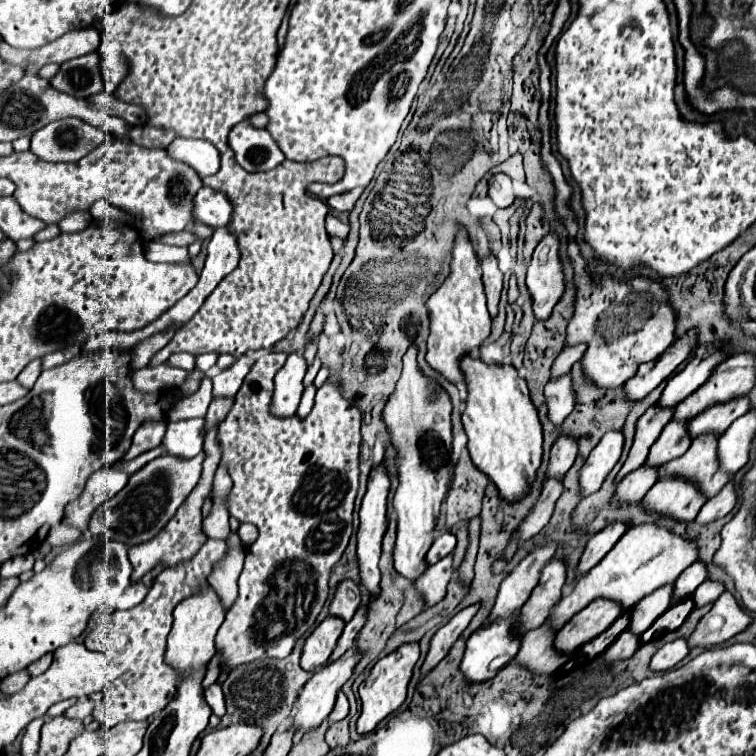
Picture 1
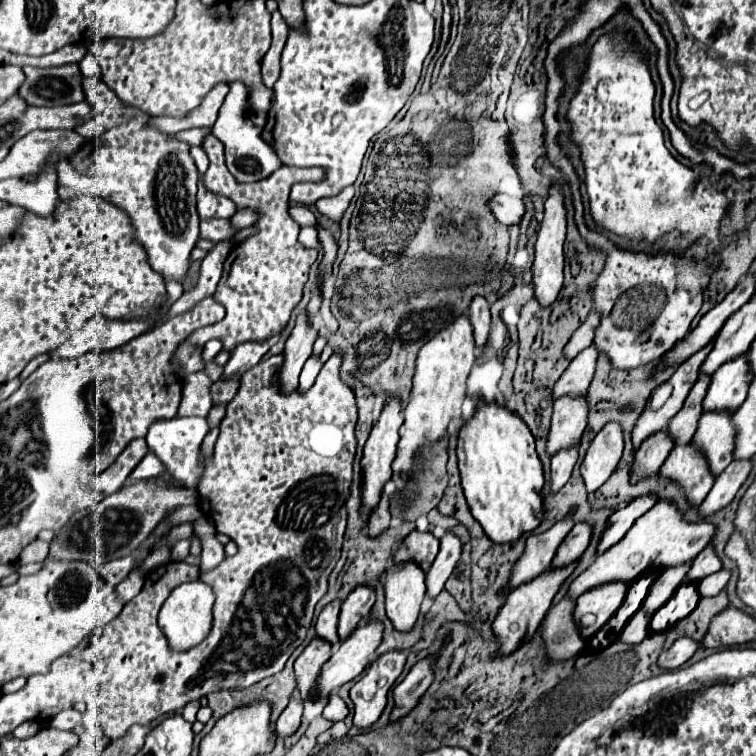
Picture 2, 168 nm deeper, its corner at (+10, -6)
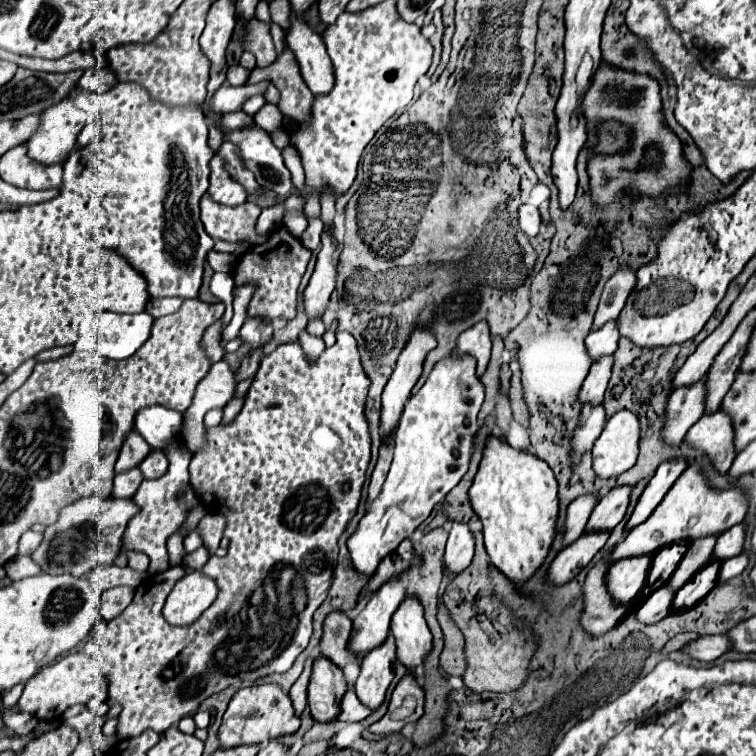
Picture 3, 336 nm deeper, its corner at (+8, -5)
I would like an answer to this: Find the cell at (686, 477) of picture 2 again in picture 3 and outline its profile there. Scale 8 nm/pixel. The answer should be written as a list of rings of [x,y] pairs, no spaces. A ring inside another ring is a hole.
[[[722,410],[704,414],[688,430],[686,440],[692,446],[702,448],[720,474],[726,474],[730,470],[736,458],[736,448],[732,446],[732,418],[728,418],[728,414],[724,414]]]

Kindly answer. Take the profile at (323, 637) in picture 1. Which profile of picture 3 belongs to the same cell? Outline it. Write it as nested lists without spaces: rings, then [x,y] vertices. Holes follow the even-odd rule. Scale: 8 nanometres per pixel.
[[[318,656],[308,686],[308,706],[316,722],[334,722],[340,714],[340,698],[346,692],[346,680],[338,666]]]

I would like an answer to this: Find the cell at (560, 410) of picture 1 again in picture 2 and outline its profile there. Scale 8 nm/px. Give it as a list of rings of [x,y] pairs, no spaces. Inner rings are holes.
[[[594,345],[582,351],[574,361],[570,361],[568,369],[562,373],[558,383],[554,385],[554,399],[562,395],[582,395],[588,391],[588,385],[594,375],[594,365],[598,359],[598,351]]]

